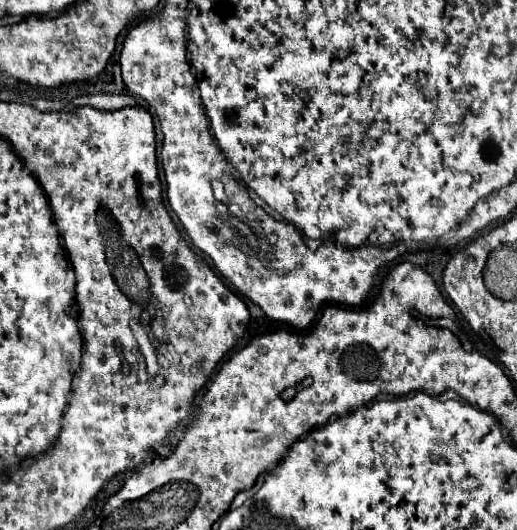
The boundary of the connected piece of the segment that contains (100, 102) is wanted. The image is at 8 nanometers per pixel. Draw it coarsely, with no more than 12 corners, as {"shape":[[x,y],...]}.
{"shape":[[83,95],[73,107],[89,105],[99,111],[115,111],[137,105],[131,95]]}

